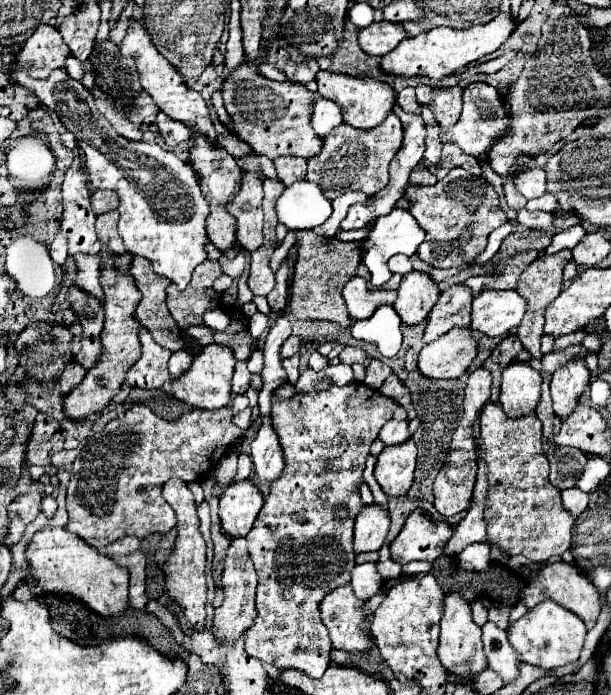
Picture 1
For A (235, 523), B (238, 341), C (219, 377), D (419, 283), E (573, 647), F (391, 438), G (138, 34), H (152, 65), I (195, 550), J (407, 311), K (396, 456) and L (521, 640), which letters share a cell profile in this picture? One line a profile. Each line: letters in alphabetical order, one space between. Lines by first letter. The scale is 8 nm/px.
A
B
C
D J
E L
F
G H
I
K

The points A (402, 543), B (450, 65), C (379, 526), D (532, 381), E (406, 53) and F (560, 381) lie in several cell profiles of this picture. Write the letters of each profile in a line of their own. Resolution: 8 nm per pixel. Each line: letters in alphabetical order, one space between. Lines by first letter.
A
B E
C
D
F

